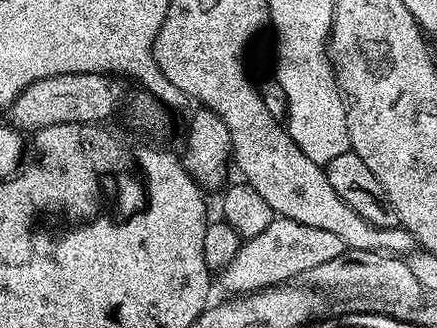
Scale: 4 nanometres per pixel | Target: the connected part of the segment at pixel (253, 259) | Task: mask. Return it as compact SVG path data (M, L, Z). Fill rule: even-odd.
M275 217L274 222L268 224L268 228L264 232L260 232L260 236L243 241L240 252L236 252L232 264L228 264L220 272L220 278L222 278L223 288L228 292L227 295L253 294L256 290L266 290L269 286L280 286L291 280L301 279L307 270L325 264L328 260L336 260L336 256L345 253L347 253L347 248L344 240L340 236L326 231L325 228L308 228L304 224L296 224L296 220Z

